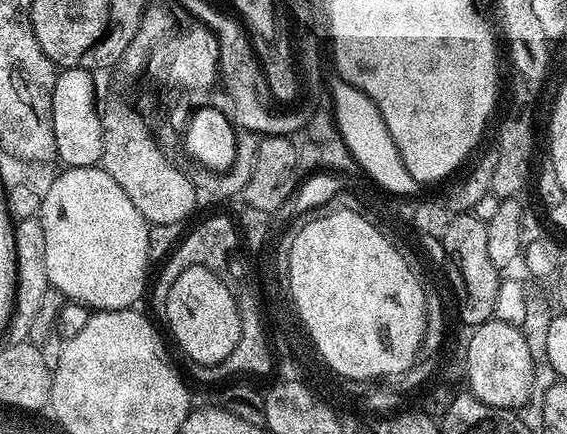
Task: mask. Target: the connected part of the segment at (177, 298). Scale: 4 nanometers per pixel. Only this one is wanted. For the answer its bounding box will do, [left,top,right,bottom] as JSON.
[162,268,240,366]

